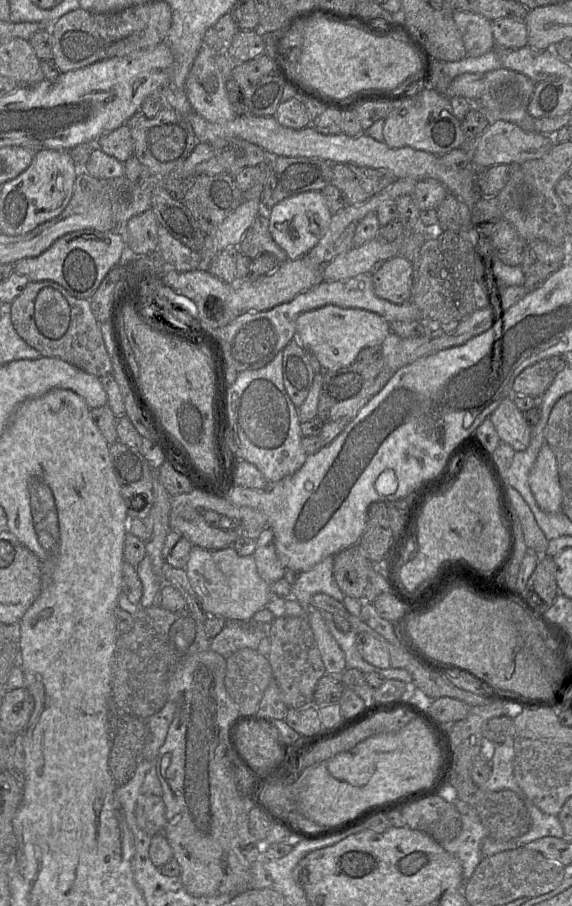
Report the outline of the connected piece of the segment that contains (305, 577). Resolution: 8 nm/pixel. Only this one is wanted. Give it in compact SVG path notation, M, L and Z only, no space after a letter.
M328 556L311 570L303 572L292 586L291 597L304 607L311 607L311 598L316 593L324 593L343 602L345 595L333 575L334 557Z

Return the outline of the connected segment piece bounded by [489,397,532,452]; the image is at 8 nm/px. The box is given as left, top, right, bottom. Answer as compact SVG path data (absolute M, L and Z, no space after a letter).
M514 397L503 400L489 419L502 443L510 445L517 452L527 449L531 440L532 426L514 404Z

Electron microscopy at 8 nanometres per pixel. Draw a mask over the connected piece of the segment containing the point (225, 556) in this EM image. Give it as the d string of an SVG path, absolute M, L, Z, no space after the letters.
M193 545L185 568L207 614L229 622L247 622L271 600L271 587L258 573L253 555L239 556L233 546L212 551Z

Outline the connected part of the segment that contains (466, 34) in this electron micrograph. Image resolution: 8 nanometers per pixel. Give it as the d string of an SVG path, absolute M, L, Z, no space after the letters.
M456 9L453 11L453 19L468 57L478 57L495 48L491 20L476 12Z

